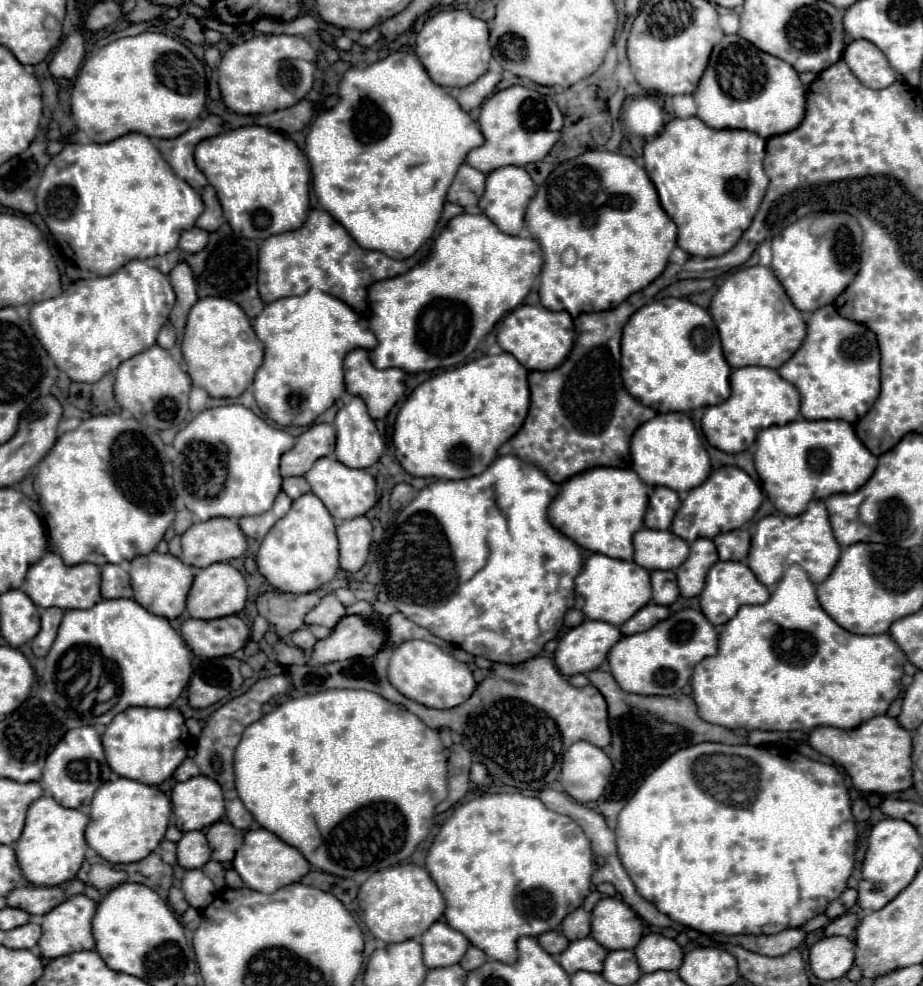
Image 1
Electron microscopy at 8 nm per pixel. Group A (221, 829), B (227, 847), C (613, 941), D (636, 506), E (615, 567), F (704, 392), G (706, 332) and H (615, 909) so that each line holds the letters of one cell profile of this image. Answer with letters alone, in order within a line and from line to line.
A B
C H
D
E
F G

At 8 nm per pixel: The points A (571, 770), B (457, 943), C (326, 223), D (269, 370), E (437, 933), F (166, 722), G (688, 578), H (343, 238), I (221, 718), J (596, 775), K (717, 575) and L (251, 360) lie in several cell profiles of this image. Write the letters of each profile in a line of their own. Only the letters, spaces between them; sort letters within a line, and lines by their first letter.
A J
B E
C H
D
F
G
I
K
L

